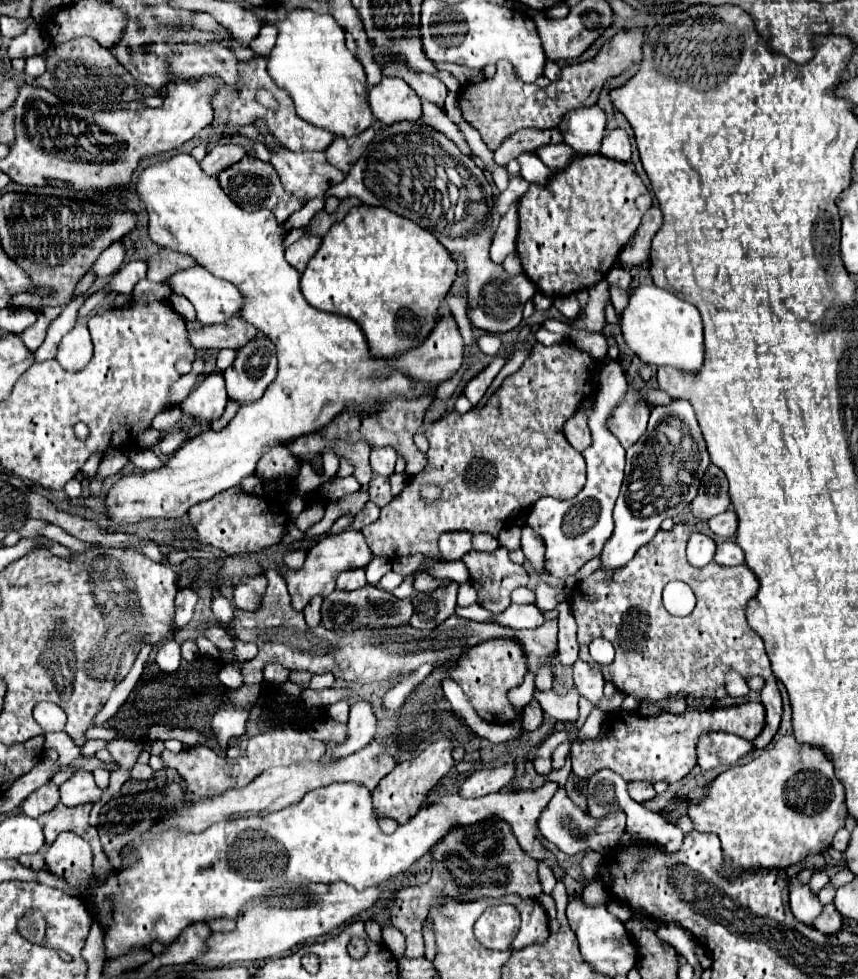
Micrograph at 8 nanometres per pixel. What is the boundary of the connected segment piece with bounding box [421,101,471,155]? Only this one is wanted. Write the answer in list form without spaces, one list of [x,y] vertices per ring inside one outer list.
[[[423,101],[423,117],[421,117],[421,121],[429,123],[433,129],[441,131],[445,137],[449,137],[453,143],[457,143],[457,147],[461,149],[461,153],[465,153],[465,155],[471,153],[471,149],[469,149],[465,137],[461,135],[459,127],[437,105],[433,105],[429,101]]]

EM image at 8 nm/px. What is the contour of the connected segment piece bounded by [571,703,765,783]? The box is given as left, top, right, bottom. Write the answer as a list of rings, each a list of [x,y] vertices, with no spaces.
[[[743,703],[735,707],[725,707],[725,709],[687,709],[683,715],[671,715],[671,713],[659,713],[657,717],[647,717],[643,719],[637,713],[627,713],[627,711],[611,711],[607,713],[601,733],[593,741],[583,741],[575,743],[571,747],[571,761],[573,761],[573,771],[589,779],[597,769],[609,767],[615,773],[619,773],[627,781],[665,781],[665,783],[675,783],[683,779],[695,765],[697,765],[697,741],[703,733],[713,733],[713,731],[723,731],[723,733],[733,733],[745,739],[755,739],[765,727],[765,707],[761,703]]]

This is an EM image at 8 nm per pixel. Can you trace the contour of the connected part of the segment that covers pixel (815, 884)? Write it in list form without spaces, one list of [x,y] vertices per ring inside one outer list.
[[[817,871],[817,873],[813,873],[813,877],[811,877],[811,881],[809,881],[809,887],[811,887],[811,891],[817,895],[827,883],[829,883],[829,877],[827,877],[823,871]]]

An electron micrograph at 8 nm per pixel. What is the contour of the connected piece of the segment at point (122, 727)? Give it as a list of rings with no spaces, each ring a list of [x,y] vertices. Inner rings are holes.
[[[183,661],[181,667],[173,673],[163,673],[155,663],[151,663],[145,667],[129,699],[105,723],[105,727],[137,743],[147,743],[147,733],[153,725],[163,725],[167,729],[195,729],[209,737],[207,741],[197,745],[213,747],[219,755],[225,755],[225,749],[211,737],[211,727],[209,727],[209,717],[225,705],[227,693],[229,693],[229,689],[219,681],[217,673],[219,669],[207,669],[207,661],[203,661],[201,673],[199,673],[199,661],[193,661],[193,663]]]

